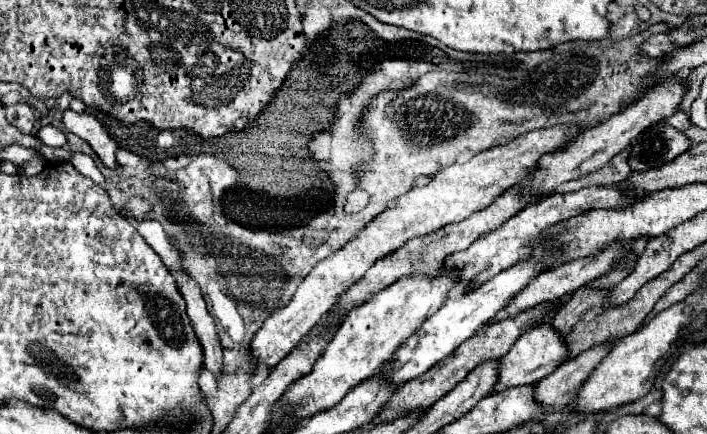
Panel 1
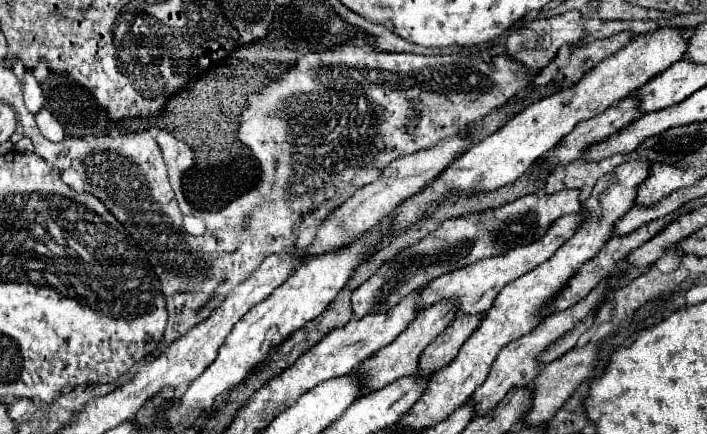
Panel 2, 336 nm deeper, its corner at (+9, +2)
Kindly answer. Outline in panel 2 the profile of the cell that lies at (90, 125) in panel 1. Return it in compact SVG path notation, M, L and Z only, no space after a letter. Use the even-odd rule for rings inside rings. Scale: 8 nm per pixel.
M42 108L36 114L36 124L38 124L38 130L44 138L48 138L52 142L60 142L64 138L64 128L58 124L58 120L46 108Z

